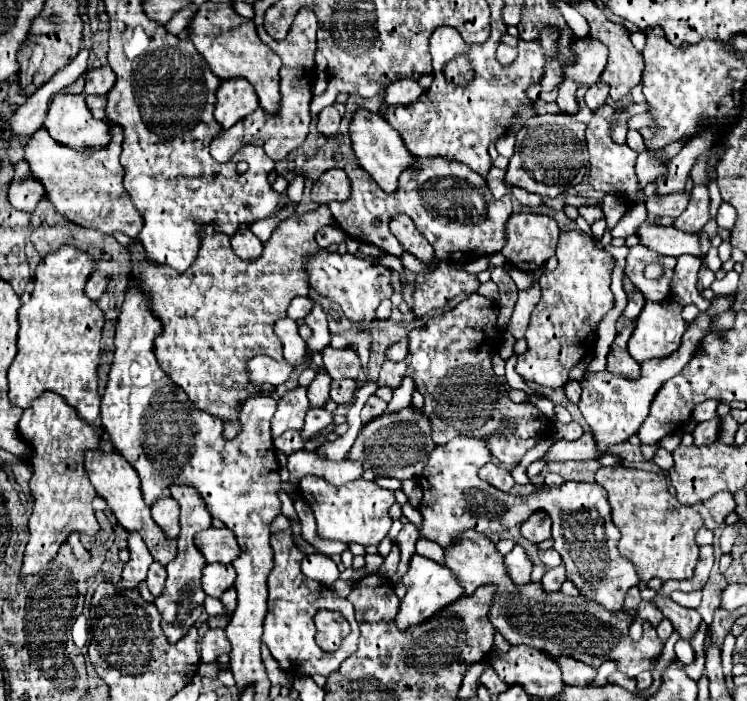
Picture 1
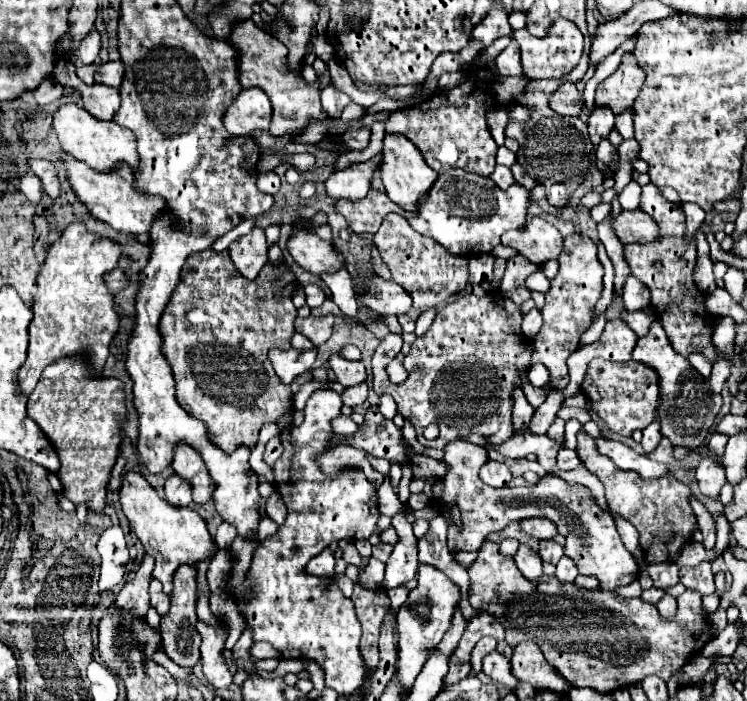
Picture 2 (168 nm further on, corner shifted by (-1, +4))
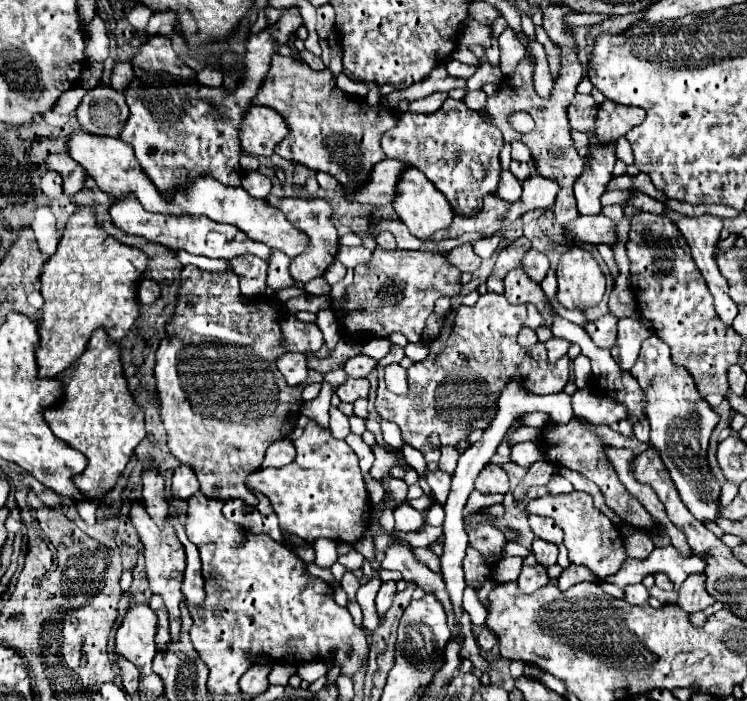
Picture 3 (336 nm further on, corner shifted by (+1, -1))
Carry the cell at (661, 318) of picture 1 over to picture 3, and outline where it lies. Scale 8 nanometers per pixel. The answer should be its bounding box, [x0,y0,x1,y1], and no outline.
[631,335,721,523]

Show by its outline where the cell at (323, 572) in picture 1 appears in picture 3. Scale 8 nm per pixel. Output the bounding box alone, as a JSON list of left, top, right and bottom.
[313,537,337,567]

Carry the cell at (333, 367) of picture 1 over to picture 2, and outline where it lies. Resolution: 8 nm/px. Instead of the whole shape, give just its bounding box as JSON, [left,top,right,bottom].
[329,354,367,386]

